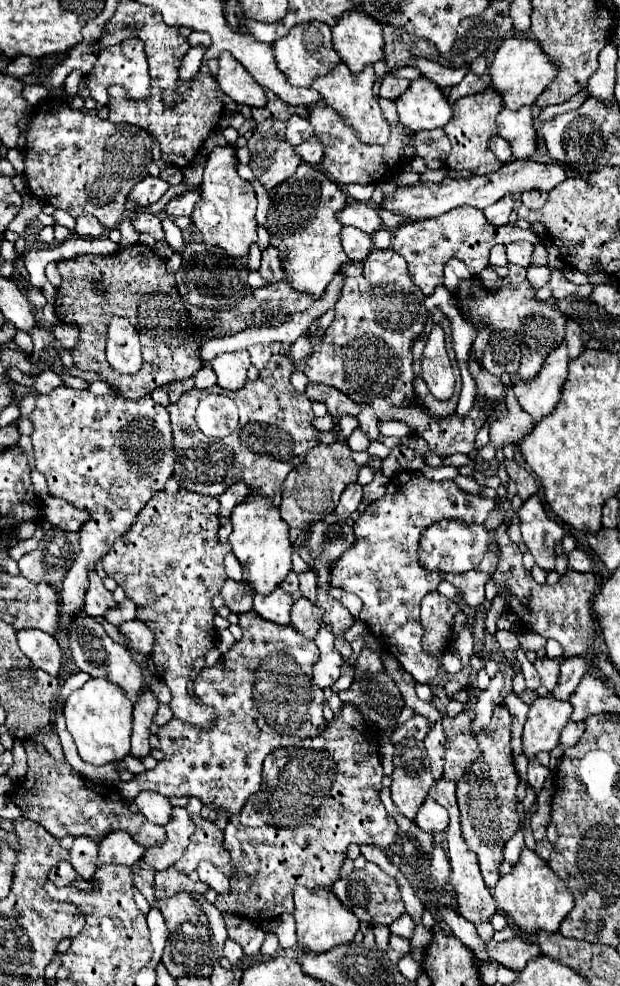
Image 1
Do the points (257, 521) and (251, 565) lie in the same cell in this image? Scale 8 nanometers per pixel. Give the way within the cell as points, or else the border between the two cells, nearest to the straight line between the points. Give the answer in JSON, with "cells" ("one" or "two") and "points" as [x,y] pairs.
{"cells":"one","points":[[258,546]]}

